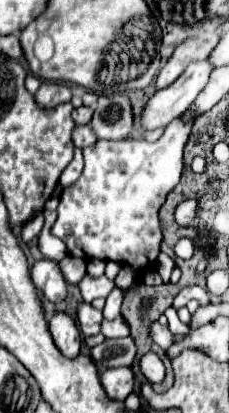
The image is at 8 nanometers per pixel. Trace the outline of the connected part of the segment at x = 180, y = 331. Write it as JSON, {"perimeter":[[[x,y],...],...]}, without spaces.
{"perimeter":[[[165,312],[167,320],[169,320],[169,330],[177,336],[177,338],[183,338],[189,334],[189,328],[185,328],[185,324],[179,320],[177,312]]]}

